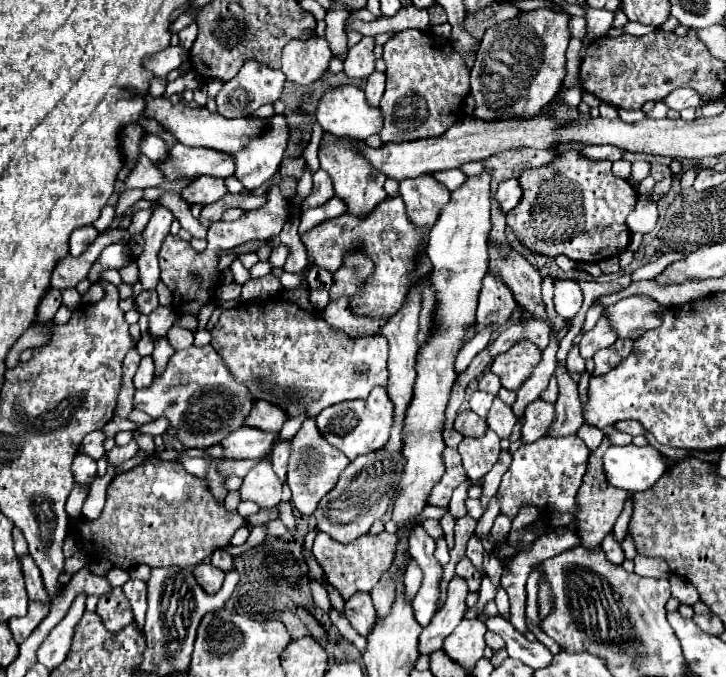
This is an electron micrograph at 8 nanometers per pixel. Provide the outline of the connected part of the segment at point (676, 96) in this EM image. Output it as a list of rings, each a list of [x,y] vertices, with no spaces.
[[[684,87],[684,89],[674,89],[664,101],[668,103],[670,109],[682,111],[686,107],[700,107],[704,103],[704,97],[698,91]]]

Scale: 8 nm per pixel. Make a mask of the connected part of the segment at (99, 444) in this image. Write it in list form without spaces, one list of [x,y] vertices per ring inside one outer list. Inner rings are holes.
[[[92,431],[92,433],[88,433],[86,437],[84,437],[84,441],[82,441],[82,451],[86,453],[86,455],[90,455],[92,459],[100,459],[102,457],[102,453],[104,453],[104,441],[106,441],[106,435],[104,435],[104,431]]]

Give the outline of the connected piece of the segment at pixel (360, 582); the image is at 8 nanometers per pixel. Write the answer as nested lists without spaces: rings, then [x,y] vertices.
[[[322,531],[314,539],[312,553],[324,573],[328,575],[328,581],[340,591],[344,599],[348,599],[356,591],[370,591],[380,575],[390,567],[396,551],[396,535],[380,533],[380,535],[360,535],[360,539],[352,543],[336,543],[330,535],[324,535]]]

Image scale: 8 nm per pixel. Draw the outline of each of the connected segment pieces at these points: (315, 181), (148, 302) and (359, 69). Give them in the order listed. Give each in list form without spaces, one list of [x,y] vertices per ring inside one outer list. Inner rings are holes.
[[[318,169],[318,171],[312,175],[312,193],[304,199],[302,211],[320,207],[320,205],[324,205],[328,199],[332,199],[332,197],[334,197],[332,181],[328,179],[328,173],[326,173],[326,171]]]
[[[152,289],[152,291],[142,291],[142,293],[136,297],[136,303],[138,303],[140,311],[142,311],[144,315],[148,315],[150,311],[154,311],[154,309],[158,307],[158,295],[156,295],[154,289]]]
[[[362,37],[360,43],[348,47],[348,55],[344,59],[344,73],[350,79],[366,79],[374,73],[374,39]]]

